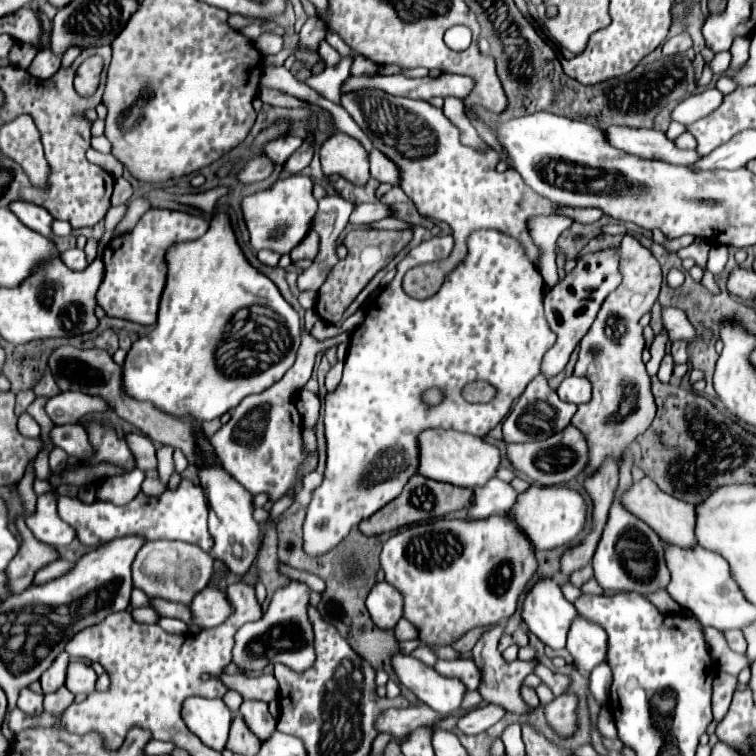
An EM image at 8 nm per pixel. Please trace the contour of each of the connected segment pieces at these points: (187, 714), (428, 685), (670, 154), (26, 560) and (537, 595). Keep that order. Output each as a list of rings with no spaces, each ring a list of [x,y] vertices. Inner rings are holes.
[[[192,696],[182,706],[186,726],[210,748],[222,752],[230,736],[232,714],[222,700],[208,700]]]
[[[396,654],[392,658],[392,666],[400,682],[438,714],[448,716],[462,708],[466,686],[458,678],[442,676],[434,668],[404,654]]]
[[[608,126],[604,128],[604,140],[610,142],[610,146],[624,150],[628,154],[634,154],[640,158],[662,160],[662,162],[670,162],[678,166],[688,166],[700,158],[696,150],[676,148],[674,142],[668,140],[664,132],[658,132],[658,130]]]
[[[24,518],[16,520],[16,526],[22,536],[22,546],[20,552],[14,556],[14,560],[6,568],[6,590],[8,594],[20,594],[24,592],[42,566],[58,558],[58,552],[52,546],[46,546],[34,538],[34,534],[26,528]]]
[[[550,578],[536,582],[526,594],[522,618],[528,630],[552,650],[562,650],[566,646],[566,634],[574,616],[578,616],[578,610]]]

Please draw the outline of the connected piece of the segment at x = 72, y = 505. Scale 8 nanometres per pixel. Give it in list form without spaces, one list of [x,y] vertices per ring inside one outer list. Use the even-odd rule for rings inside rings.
[[[182,478],[176,490],[170,490],[168,482],[164,482],[164,486],[166,488],[160,496],[148,496],[140,492],[132,502],[124,506],[116,506],[112,502],[102,502],[102,500],[96,500],[94,504],[84,504],[78,498],[56,494],[58,514],[76,530],[78,540],[84,546],[102,546],[122,536],[142,536],[146,542],[182,540],[200,546],[204,552],[210,552],[214,540],[208,532],[208,504],[202,486],[194,484],[188,478]]]

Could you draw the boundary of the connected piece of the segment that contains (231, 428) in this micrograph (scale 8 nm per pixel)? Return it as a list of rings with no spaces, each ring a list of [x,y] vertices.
[[[302,330],[300,348],[296,362],[292,368],[260,394],[246,396],[234,410],[228,424],[224,424],[214,436],[210,436],[210,444],[222,460],[224,470],[238,480],[250,494],[268,492],[270,500],[278,500],[286,494],[288,488],[294,486],[294,478],[298,468],[310,472],[316,468],[316,454],[306,456],[302,452],[302,418],[296,410],[296,394],[304,388],[304,384],[312,376],[314,358],[318,352],[324,352],[332,344],[349,342],[351,332],[343,332],[330,340],[316,340],[308,330]]]

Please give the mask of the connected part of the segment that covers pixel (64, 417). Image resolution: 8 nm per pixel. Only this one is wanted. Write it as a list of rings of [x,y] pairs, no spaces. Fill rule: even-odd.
[[[60,392],[44,406],[54,424],[76,424],[88,412],[106,410],[106,402],[100,396],[88,396],[82,392]]]

